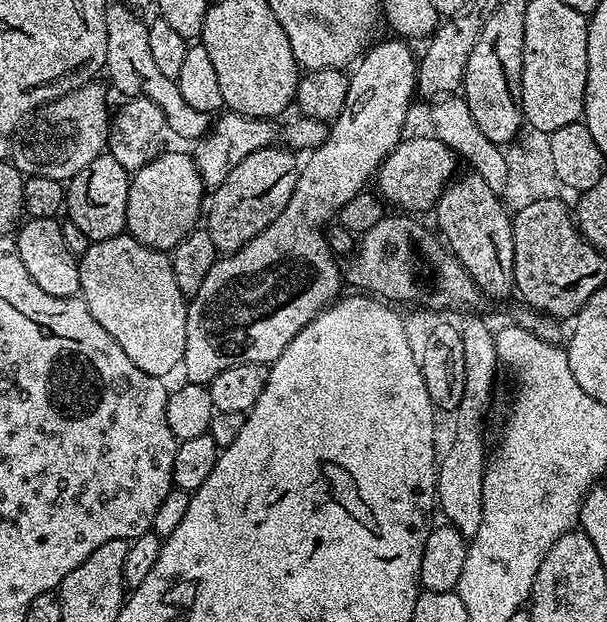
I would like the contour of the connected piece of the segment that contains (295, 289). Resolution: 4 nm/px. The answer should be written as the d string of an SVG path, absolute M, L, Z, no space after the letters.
M390 38L390 41L382 40L378 45L376 44L357 61L356 67L353 69L355 72L349 73L350 85L348 86L348 98L344 98L344 110L340 110L338 117L329 125L327 140L305 157L307 160L304 160L298 173L296 190L292 190L292 198L288 198L288 206L284 206L280 218L276 218L276 222L269 224L259 236L248 241L239 252L231 252L215 260L212 270L208 270L208 278L204 278L200 290L196 290L194 297L187 303L184 358L180 368L181 371L186 371L185 379L189 383L209 385L210 381L215 380L220 373L237 364L264 364L267 366L273 364L276 358L280 358L280 354L284 354L288 342L292 342L292 338L296 338L296 334L300 334L300 330L304 330L304 326L308 326L308 322L315 320L323 310L329 308L335 300L339 299L340 293L343 291L341 288L342 284L344 286L344 276L341 271L338 273L339 261L331 252L329 242L326 240L327 225L337 217L338 211L345 204L352 202L352 198L356 198L356 194L364 191L369 185L366 184L369 180L371 183L375 179L378 167L382 165L384 158L404 138L404 133L407 131L407 129L405 130L406 119L410 116L410 103L416 100L418 87L418 60L416 52L410 49L413 47L401 38Z

